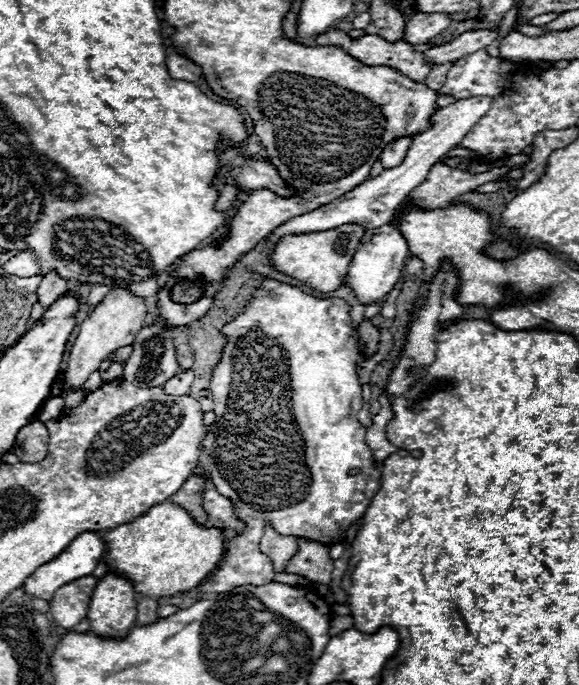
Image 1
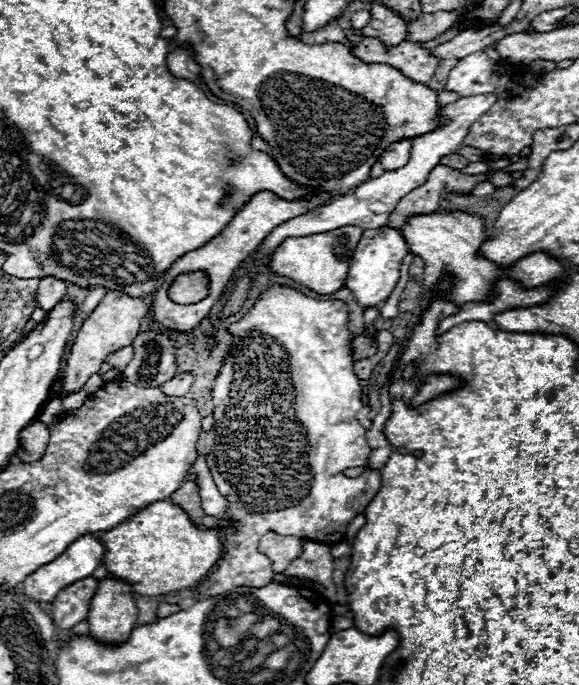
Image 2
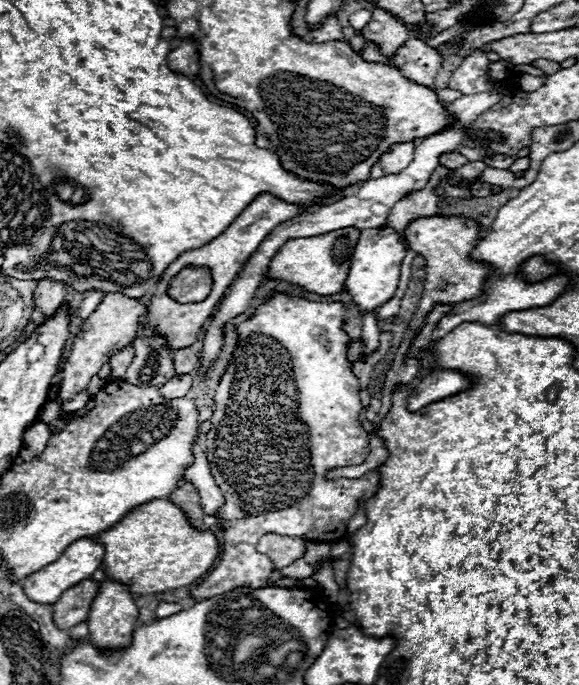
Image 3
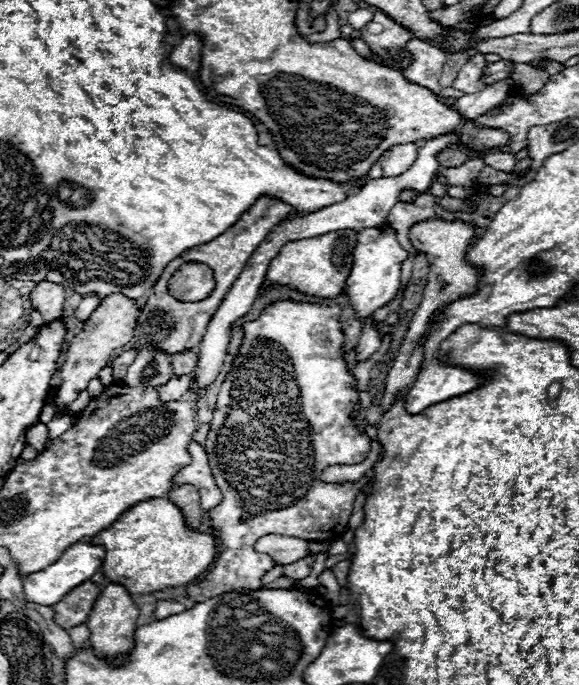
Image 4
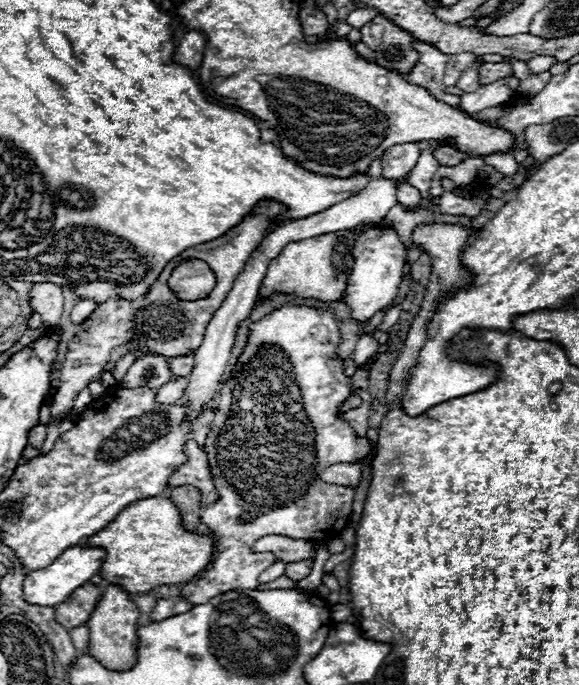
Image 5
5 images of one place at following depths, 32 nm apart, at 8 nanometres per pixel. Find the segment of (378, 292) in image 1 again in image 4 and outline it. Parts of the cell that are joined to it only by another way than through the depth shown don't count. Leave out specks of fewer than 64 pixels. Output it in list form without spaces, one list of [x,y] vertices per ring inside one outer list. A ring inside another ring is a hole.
[[[382,226],[378,230],[372,228],[372,230],[362,230],[358,234],[358,242],[354,248],[354,262],[344,292],[348,294],[350,304],[354,306],[360,318],[370,316],[372,312],[386,306],[396,296],[400,286],[400,266],[404,258],[406,258],[406,250],[400,246],[396,232],[392,228]]]

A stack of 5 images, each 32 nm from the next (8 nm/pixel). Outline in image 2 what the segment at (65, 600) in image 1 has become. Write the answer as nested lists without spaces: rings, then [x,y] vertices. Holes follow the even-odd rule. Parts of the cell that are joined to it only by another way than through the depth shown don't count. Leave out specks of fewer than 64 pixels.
[[[84,578],[84,582],[74,582],[72,586],[68,586],[68,590],[60,590],[60,598],[52,602],[50,610],[52,620],[60,630],[70,630],[78,622],[86,620],[96,586],[96,578]]]

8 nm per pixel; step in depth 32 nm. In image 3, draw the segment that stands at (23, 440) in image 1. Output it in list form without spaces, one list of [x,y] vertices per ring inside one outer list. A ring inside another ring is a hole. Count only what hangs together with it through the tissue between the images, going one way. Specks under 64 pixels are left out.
[[[34,422],[32,426],[28,426],[28,430],[24,432],[24,446],[20,450],[20,458],[24,462],[30,462],[32,458],[40,456],[48,444],[50,438],[50,428],[44,422]]]

